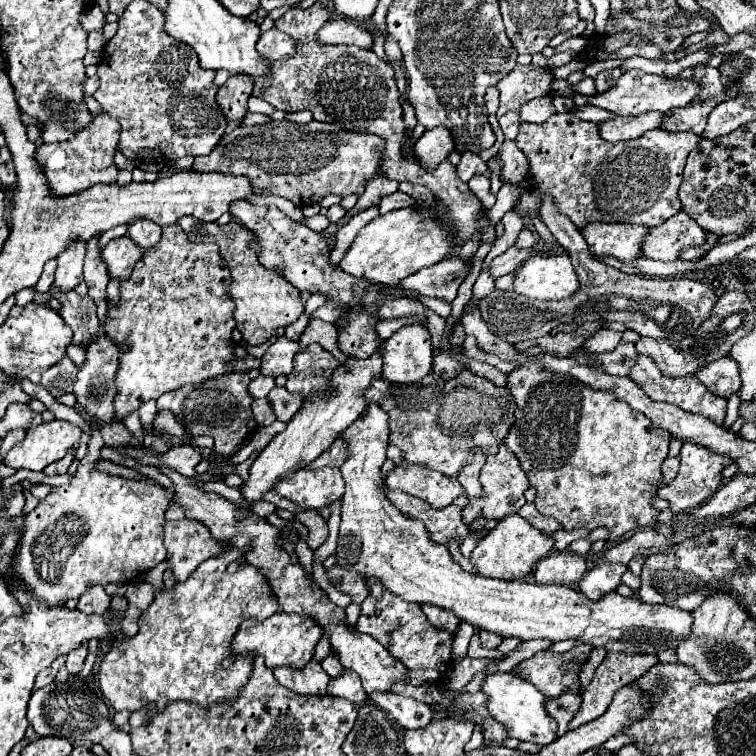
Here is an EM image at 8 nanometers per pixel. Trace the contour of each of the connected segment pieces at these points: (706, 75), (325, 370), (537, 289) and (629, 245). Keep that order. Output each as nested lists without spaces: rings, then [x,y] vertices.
[[[698,65],[696,71],[694,71],[694,79],[702,83],[702,89],[700,89],[700,95],[698,95],[700,101],[720,97],[724,93],[724,85],[720,81],[720,71],[714,69],[714,67],[700,67]]]
[[[306,345],[294,355],[294,371],[288,375],[286,389],[306,397],[312,389],[326,389],[328,377],[340,361],[320,345]]]
[[[566,253],[562,255],[532,255],[518,269],[514,291],[536,299],[566,299],[578,291],[580,281]]]
[[[590,223],[582,231],[592,255],[610,255],[622,263],[632,263],[642,257],[642,245],[648,233],[648,227],[626,223]]]

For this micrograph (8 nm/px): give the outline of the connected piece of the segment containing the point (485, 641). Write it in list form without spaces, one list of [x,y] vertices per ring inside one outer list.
[[[480,629],[478,635],[480,635],[480,641],[482,641],[482,647],[484,647],[484,649],[496,649],[496,647],[502,643],[500,635],[496,635],[496,633],[490,633],[490,631]]]

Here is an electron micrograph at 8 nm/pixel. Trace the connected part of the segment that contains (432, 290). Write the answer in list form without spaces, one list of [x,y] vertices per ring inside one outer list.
[[[450,257],[404,279],[400,287],[418,291],[420,295],[426,295],[426,297],[438,297],[438,299],[452,303],[456,299],[458,285],[466,279],[466,275],[468,271],[466,271],[464,259]]]

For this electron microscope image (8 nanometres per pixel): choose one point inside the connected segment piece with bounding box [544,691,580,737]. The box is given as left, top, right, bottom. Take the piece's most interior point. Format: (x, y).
(562, 708)

